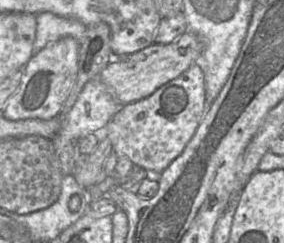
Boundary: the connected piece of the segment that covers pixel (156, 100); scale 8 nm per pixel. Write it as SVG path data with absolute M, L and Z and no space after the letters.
M193 63L150 96L123 105L106 127L93 133L99 141L108 138L113 151L127 157L134 165L162 173L183 152L208 108L205 75L200 65Z

